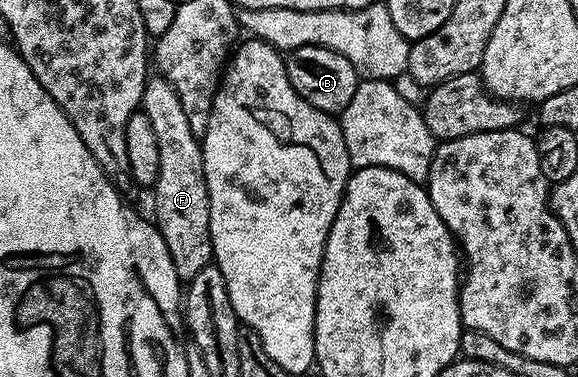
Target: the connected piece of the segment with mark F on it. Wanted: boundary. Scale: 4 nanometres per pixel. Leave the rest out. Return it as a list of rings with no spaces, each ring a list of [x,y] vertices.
[[[158,75],[148,76],[141,111],[149,115],[149,123],[153,123],[153,132],[157,134],[157,148],[161,151],[161,171],[157,175],[157,183],[153,186],[153,221],[165,239],[165,247],[169,247],[169,255],[173,259],[177,275],[181,279],[190,279],[213,261],[209,235],[209,191],[203,170],[203,146],[200,138],[193,135],[189,119],[185,119],[185,111],[181,107],[181,99],[177,99],[177,91],[173,91],[173,87],[165,78]]]

